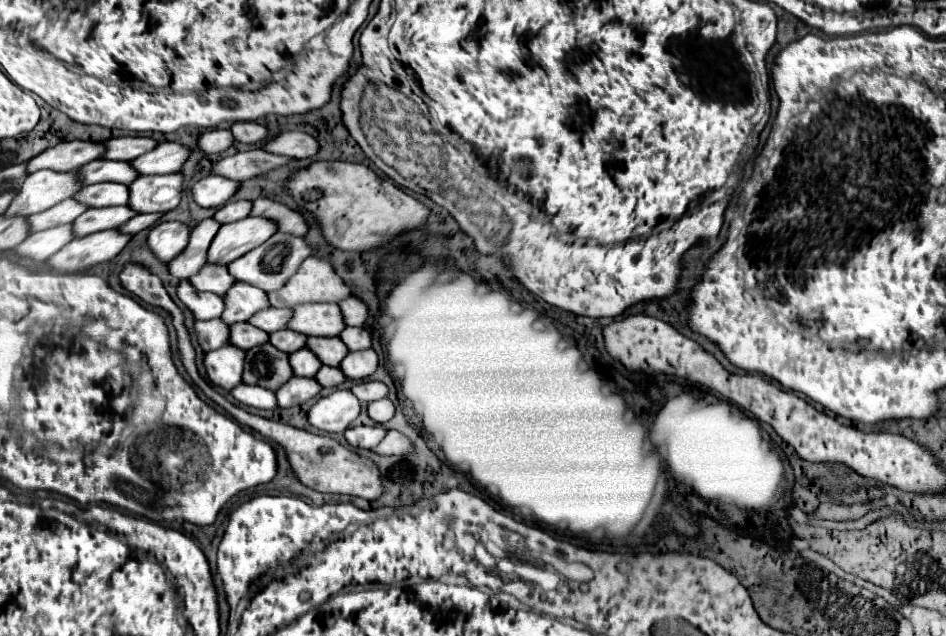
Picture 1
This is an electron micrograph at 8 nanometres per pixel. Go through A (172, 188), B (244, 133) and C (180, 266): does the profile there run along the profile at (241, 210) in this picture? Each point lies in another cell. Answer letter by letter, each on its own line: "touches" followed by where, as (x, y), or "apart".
A: apart
B: apart
C: touches (216, 220)

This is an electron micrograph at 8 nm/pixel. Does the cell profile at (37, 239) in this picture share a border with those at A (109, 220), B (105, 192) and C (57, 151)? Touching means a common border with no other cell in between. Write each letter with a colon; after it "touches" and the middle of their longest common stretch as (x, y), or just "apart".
A: touches (72, 230)
B: apart
C: apart

